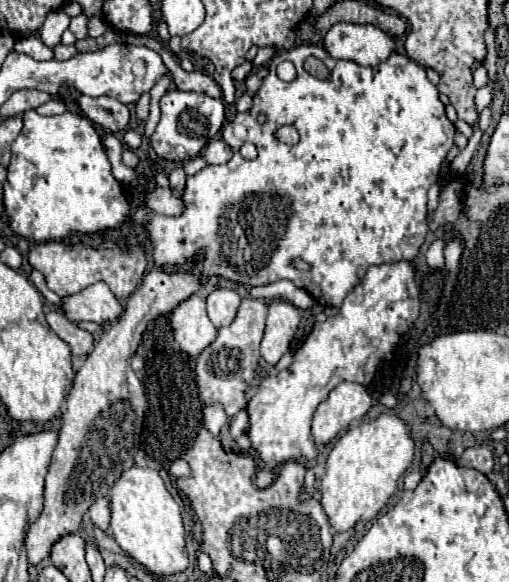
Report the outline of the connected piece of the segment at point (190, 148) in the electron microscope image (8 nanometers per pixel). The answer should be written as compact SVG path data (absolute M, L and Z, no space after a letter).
M169 89L161 97L161 119L151 137L151 145L159 157L179 163L199 155L199 151L209 143L209 139L219 133L223 121L225 121L225 109L221 99L213 99L203 93Z

